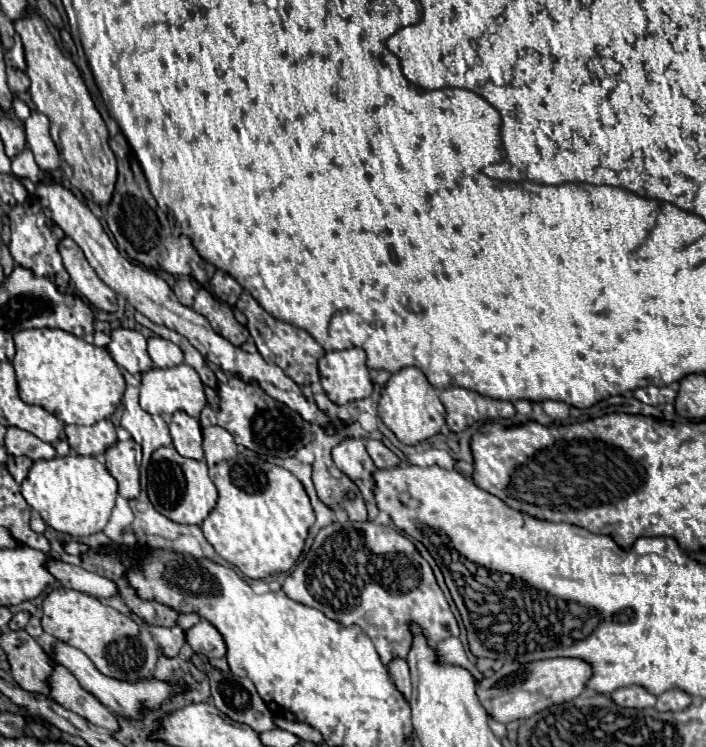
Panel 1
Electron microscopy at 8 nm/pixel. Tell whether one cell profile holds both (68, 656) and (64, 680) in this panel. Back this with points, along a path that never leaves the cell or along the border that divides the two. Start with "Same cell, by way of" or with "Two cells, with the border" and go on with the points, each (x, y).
Two cells, with the border (54, 663), (63, 665), (68, 669), (72, 675), (76, 676), (78, 683), (86, 691), (93, 693), (94, 697), (100, 700), (100, 703), (111, 709)

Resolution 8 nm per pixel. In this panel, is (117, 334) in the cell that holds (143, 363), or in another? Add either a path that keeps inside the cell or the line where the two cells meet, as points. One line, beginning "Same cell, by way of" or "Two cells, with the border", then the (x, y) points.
Same cell, by way of (134, 337)

